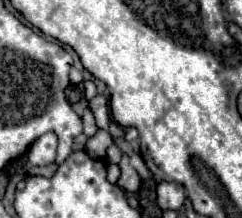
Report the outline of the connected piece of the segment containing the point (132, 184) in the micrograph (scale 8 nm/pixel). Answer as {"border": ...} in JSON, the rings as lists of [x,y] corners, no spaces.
{"border":[[[122,155],[122,161],[120,161],[120,179],[118,179],[118,185],[122,187],[122,189],[126,189],[128,193],[134,193],[134,191],[138,191],[140,189],[140,185],[142,185],[142,181],[140,181],[140,177],[138,177],[138,173],[136,173],[136,169],[130,165],[130,161],[128,161],[128,157],[126,155]]]}

